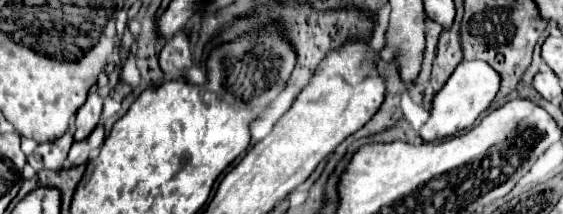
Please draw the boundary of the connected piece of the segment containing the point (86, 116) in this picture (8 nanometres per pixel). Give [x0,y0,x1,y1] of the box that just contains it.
[74,93,104,141]

